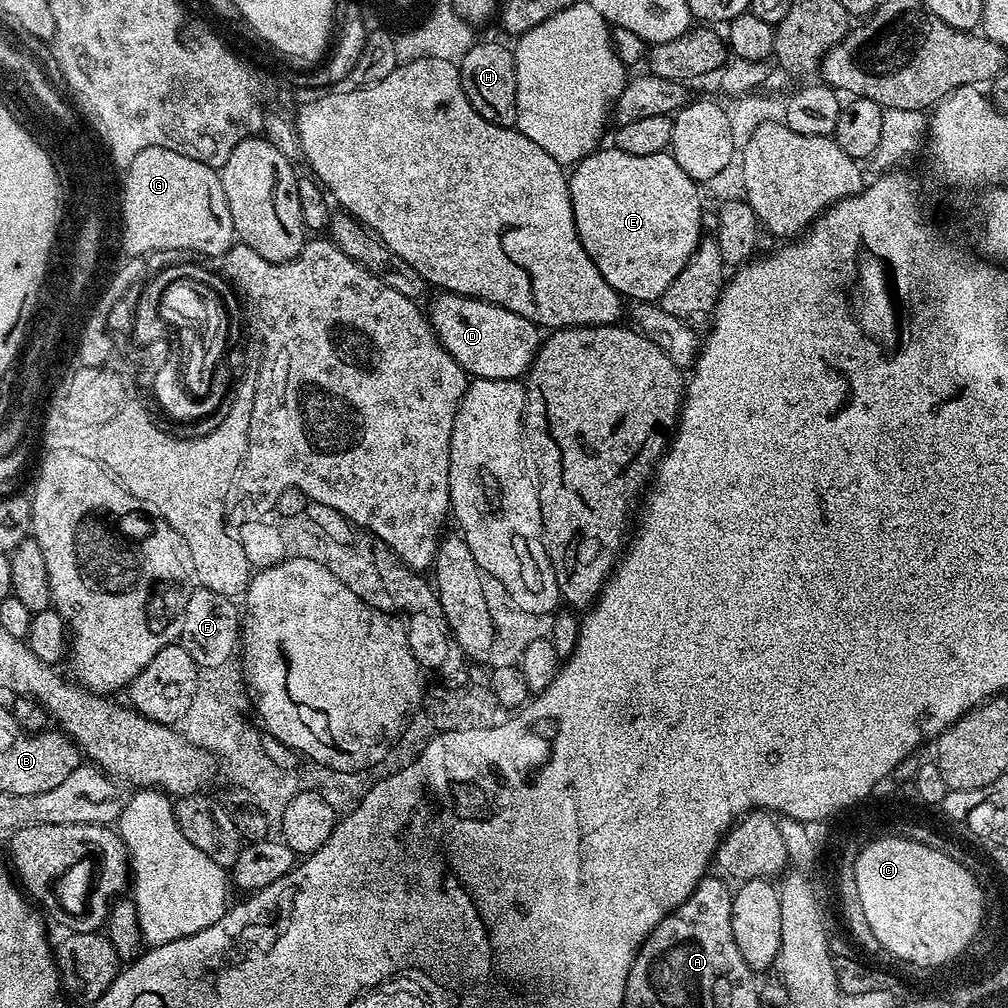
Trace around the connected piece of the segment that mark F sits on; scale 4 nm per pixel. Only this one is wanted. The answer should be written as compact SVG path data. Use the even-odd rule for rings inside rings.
M195 585L189 591L182 620L178 626L178 640L199 669L214 669L229 663L235 657L233 654L239 649L241 623L239 605L231 597Z

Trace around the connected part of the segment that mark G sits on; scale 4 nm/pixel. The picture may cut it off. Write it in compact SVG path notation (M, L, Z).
M173 148L142 150L130 162L129 168L124 210L127 216L126 239L132 252L140 252L145 257L154 251L180 250L185 254L201 252L204 256L220 258L232 247L237 235L217 169L186 154L178 154Z

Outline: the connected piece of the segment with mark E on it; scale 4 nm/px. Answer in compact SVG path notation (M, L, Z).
M615 146L609 148L601 147L599 150L592 151L581 162L571 169L568 176L568 189L570 190L570 202L574 210L574 222L578 230L578 238L582 242L582 246L586 250L588 257L594 262L594 266L598 266L598 270L602 274L602 278L606 278L606 282L610 282L610 286L621 297L627 298L632 302L656 302L659 301L660 295L667 290L670 282L674 282L674 278L678 278L678 274L682 274L682 270L686 266L686 262L690 262L693 256L697 255L702 233L704 228L704 212L700 209L700 192L697 181L690 178L690 174L686 174L686 170L682 170L682 166L678 166L678 162L668 152L659 152L658 154L626 154L622 149Z

